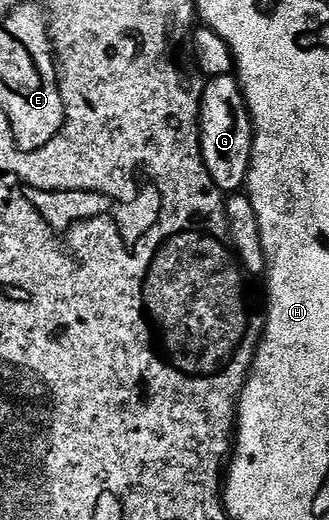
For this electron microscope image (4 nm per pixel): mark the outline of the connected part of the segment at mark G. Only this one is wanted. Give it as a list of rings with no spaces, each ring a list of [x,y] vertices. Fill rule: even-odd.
[[[235,75],[211,77],[200,95],[200,145],[210,178],[225,194],[239,193],[248,183],[254,126],[248,102]]]

